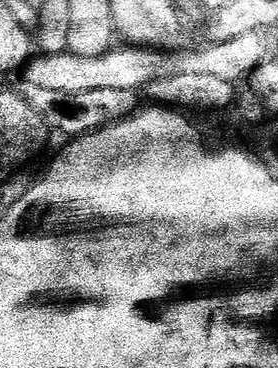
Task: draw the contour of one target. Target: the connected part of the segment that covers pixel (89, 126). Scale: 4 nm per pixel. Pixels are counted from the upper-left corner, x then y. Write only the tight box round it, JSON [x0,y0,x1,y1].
[21,83,140,138]

